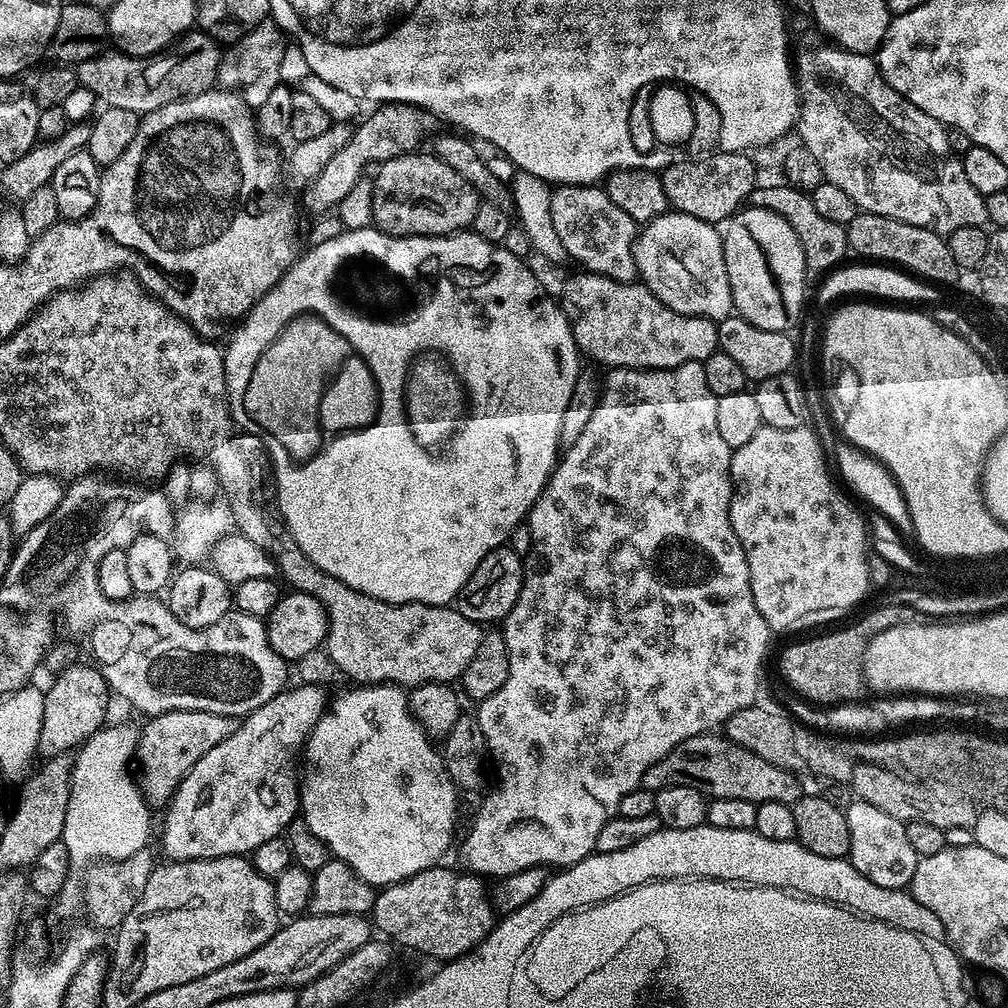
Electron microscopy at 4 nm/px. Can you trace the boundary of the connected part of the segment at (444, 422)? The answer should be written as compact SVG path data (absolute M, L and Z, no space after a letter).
M424 354L409 367L404 386L404 414L414 438L425 448L436 450L440 443L451 441L466 415L466 393L456 373L443 359Z

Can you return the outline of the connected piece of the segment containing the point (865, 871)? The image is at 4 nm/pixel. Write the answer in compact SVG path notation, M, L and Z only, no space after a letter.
M855 799L845 809L850 831L848 859L863 877L883 889L902 890L912 883L919 855L910 845L906 824L866 801Z

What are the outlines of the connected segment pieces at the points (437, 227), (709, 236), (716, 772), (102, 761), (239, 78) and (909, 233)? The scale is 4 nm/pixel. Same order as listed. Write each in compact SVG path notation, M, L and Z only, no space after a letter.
M405 154L387 160L375 169L376 178L372 185L373 214L372 224L380 231L391 236L451 236L454 232L463 232L469 227L474 218L474 210L478 210L481 198L455 170L450 170L446 162L431 154Z
M669 210L663 212L661 216L643 225L639 229L636 245L634 246L634 256L636 262L636 270L639 279L646 287L654 293L654 295L662 301L666 306L670 306L670 310L678 310L678 314L683 316L704 316L708 320L722 321L726 317L733 315L734 309L732 307L732 295L730 294L730 278L726 278L726 258L724 257L724 238L721 229L715 224L708 224L704 220L694 218L685 212L678 212Z
M705 734L695 736L678 746L674 746L674 750L670 750L670 754L666 754L666 758L658 758L658 762L654 762L654 766L650 766L650 770L646 770L646 774L642 774L640 787L657 793L670 786L690 786L701 792L705 798L712 800L736 798L756 805L766 802L780 802L792 806L802 795L800 778L795 772L786 770L782 766L774 766L774 762L766 762L766 758L758 758L758 754L738 746L723 735Z
M111 724L99 728L89 740L84 741L72 765L70 802L66 806L66 826L62 839L68 851L69 865L73 869L84 870L97 861L124 860L150 844L148 835L152 832L153 809L144 799L144 791L134 775L141 733L128 724Z
M266 19L259 23L251 32L248 32L241 39L229 45L220 57L220 64L217 68L216 84L223 91L239 92L249 108L256 109L270 98L270 93L280 81L280 65L282 63L283 52L286 45L286 36L272 19Z
M857 211L857 214L851 222L846 226L848 230L848 247L851 249L853 253L857 252L857 257L863 258L868 262L883 262L886 265L893 265L899 269L903 269L904 272L911 274L914 277L917 277L923 281L931 282L933 285L941 286L945 281L949 279L953 281L957 281L958 278L958 269L956 267L956 263L954 262L953 256L950 254L950 246L948 245L947 239L939 232L931 232L930 230L926 230L922 226L910 226L910 222L898 222L894 218L886 218L882 214L870 214L869 212Z

